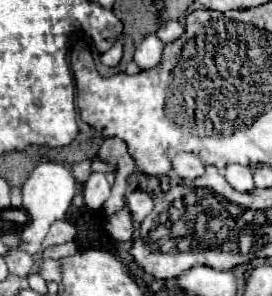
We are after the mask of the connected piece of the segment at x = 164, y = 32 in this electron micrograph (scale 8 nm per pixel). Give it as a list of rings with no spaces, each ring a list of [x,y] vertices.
[[[170,21],[168,25],[164,25],[164,27],[160,27],[160,29],[156,31],[156,37],[158,37],[162,43],[172,43],[172,41],[176,41],[182,33],[184,33],[184,27],[182,27],[178,21]]]

